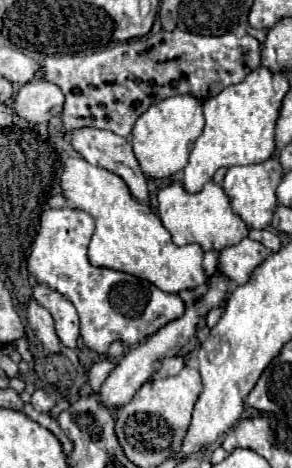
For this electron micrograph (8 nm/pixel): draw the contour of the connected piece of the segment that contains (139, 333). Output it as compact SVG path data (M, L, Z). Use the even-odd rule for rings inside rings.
M46 208L40 216L40 230L28 258L28 272L38 284L46 284L74 304L80 316L80 336L90 350L106 354L114 340L136 346L184 314L186 306L184 302L180 304L178 294L162 292L154 284L124 272L94 268L86 256L92 232L94 218L90 214L72 208Z

